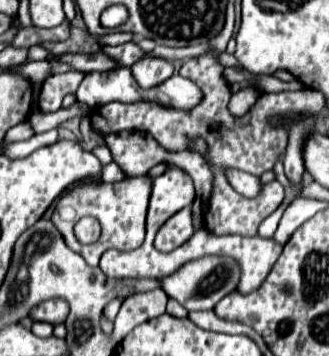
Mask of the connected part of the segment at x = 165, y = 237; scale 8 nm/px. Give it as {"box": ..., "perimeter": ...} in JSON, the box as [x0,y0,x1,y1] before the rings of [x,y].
{"box":[155,207,193,253],"perimeter":[[[185,207],[177,211],[173,217],[169,217],[157,231],[155,247],[163,253],[169,253],[177,247],[181,247],[189,237],[193,235],[191,225],[191,207]]]}

